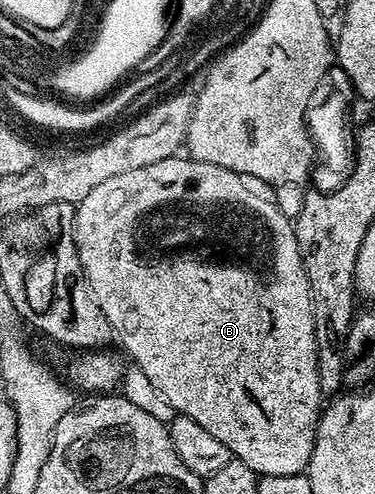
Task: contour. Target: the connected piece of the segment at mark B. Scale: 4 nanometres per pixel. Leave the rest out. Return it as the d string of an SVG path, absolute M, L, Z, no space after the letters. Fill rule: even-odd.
M174 156L167 160L155 160L155 164L147 164L144 168L135 168L135 172L123 172L123 176L119 176L117 179L103 180L103 184L98 184L97 187L91 188L91 192L87 192L87 196L83 196L83 200L76 203L73 211L73 239L75 240L75 248L79 252L79 264L83 264L85 279L88 280L89 286L93 290L93 295L99 304L99 308L103 308L103 316L107 316L107 320L111 324L114 335L119 339L119 342L121 338L122 348L120 347L120 349L126 355L129 353L133 357L131 359L132 365L137 366L143 372L143 376L147 376L147 380L151 380L151 384L155 384L155 388L159 388L163 400L167 400L167 404L171 404L171 408L180 417L190 418L199 424L203 424L203 428L207 428L207 432L211 432L211 436L215 436L215 440L220 440L222 444L227 444L232 457L238 458L243 464L247 464L247 468L251 468L259 476L291 476L292 474L302 473L308 467L311 460L311 452L313 451L313 441L317 435L317 420L321 417L323 409L323 395L321 393L321 385L319 384L319 372L317 371L315 320L311 312L311 288L307 284L307 272L303 268L303 260L299 256L299 244L297 243L297 237L293 228L294 223L286 218L285 213L278 208L272 186L268 186L263 180L259 180L259 176L231 172L231 168L219 168L218 165L195 161L188 156ZM121 188L127 188L127 210L133 212L133 218L137 218L137 224L139 224L137 228L141 232L141 266L137 266L137 262L133 262L133 254L129 254L129 238L125 238L125 234L113 234L113 238L109 238L109 194L121 194ZM159 232L163 232L169 238L145 238L145 234L159 234Z

